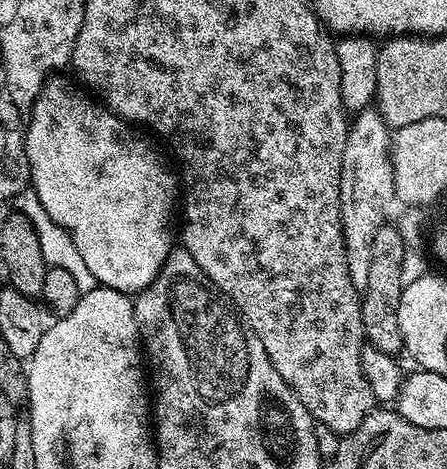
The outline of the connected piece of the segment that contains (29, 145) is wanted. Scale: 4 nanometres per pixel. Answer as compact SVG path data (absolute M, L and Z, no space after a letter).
M47 80L42 86L40 95L28 110L28 124L24 130L24 152L33 196L38 197L44 211L72 235L72 243L76 243L99 286L137 295L157 279L160 267L164 267L175 244L176 233L170 230L170 220L176 217L179 178L173 168L170 170L162 162L161 155L144 138L137 137L133 133L135 130L122 118L99 104L93 96L77 93L68 82L54 80Z

